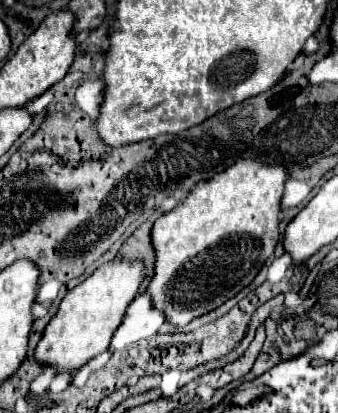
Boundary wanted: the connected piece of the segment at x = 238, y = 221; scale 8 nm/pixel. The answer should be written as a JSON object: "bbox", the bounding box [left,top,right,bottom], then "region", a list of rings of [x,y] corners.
{"bbox":[145,160,287,326],"region":[[[259,160],[235,162],[235,166],[199,182],[179,206],[155,220],[151,230],[155,274],[145,292],[153,298],[153,306],[167,318],[167,322],[173,326],[187,326],[193,318],[219,308],[253,282],[265,260],[273,254],[279,238],[279,212],[285,180],[287,172],[281,166],[263,166]]]}

